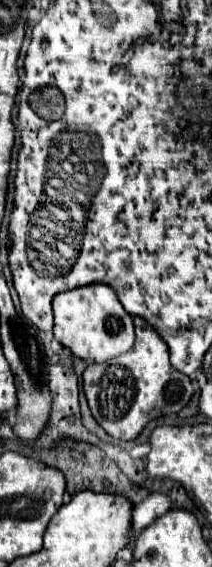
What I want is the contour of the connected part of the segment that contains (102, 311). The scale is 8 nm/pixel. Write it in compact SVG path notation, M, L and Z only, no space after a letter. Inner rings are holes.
M87 284L77 290L61 292L53 298L55 326L53 336L85 362L105 362L133 346L133 318L125 312L117 294L107 284Z

